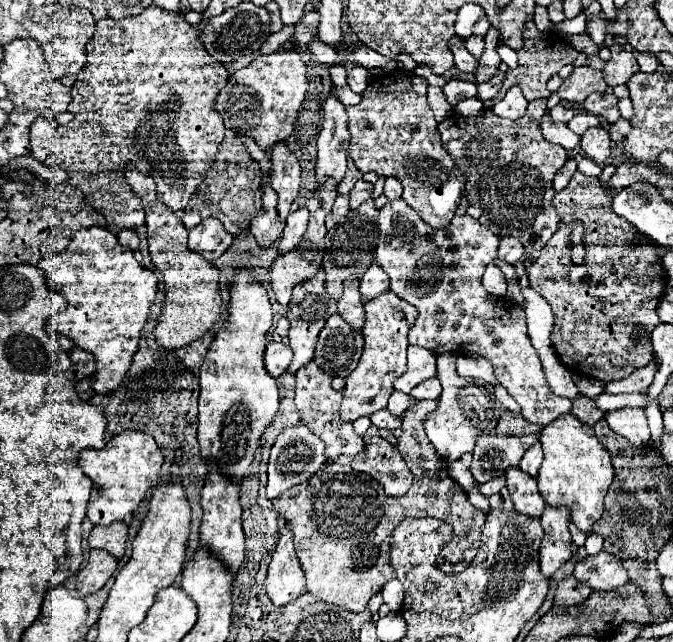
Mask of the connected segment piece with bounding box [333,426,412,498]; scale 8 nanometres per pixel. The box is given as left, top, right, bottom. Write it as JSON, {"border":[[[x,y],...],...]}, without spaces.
{"border":[[[374,426],[366,430],[363,439],[366,440],[364,452],[354,456],[342,455],[333,461],[377,480],[388,496],[404,496],[412,484],[412,472],[400,452],[386,442]]]}

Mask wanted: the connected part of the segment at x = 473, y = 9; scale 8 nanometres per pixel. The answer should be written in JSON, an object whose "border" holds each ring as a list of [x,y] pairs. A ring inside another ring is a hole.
{"border":[[[464,4],[456,16],[456,36],[460,38],[472,36],[472,26],[482,16],[484,16],[484,10],[478,4]]]}

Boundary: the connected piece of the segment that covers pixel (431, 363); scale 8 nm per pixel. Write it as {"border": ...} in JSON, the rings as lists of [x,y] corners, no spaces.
{"border":[[[410,346],[408,348],[408,366],[406,372],[394,380],[394,388],[410,394],[414,386],[418,386],[424,380],[430,380],[436,376],[436,354],[432,350]]]}

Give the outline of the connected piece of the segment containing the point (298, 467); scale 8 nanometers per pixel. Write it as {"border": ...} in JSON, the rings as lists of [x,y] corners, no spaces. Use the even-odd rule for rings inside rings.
{"border":[[[304,424],[286,428],[276,438],[276,442],[274,442],[272,450],[270,450],[270,458],[268,458],[268,486],[266,486],[268,498],[274,500],[284,490],[310,480],[310,476],[316,474],[322,468],[322,464],[324,464],[324,442],[318,436],[314,436]]]}

